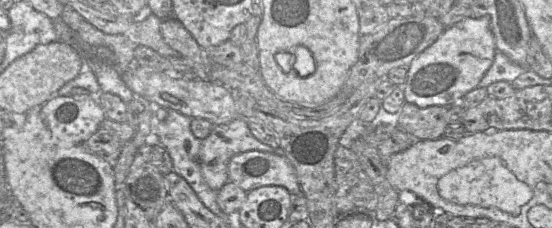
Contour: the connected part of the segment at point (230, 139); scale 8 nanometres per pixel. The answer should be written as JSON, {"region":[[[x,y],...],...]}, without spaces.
{"region":[[[241,116],[229,123],[214,125],[209,136],[201,140],[199,164],[207,185],[220,190],[228,181],[230,159],[247,151],[274,153],[276,150],[256,139],[249,130],[247,120]]]}

